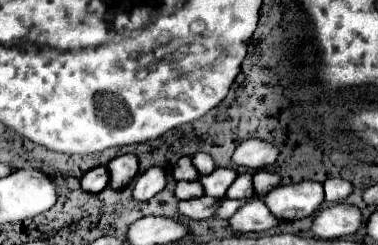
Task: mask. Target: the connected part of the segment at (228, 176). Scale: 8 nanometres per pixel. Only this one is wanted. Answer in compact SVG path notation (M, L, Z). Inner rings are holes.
M216 168L210 176L200 176L200 184L204 188L204 194L216 200L222 200L226 196L226 190L236 180L238 172L234 168Z

